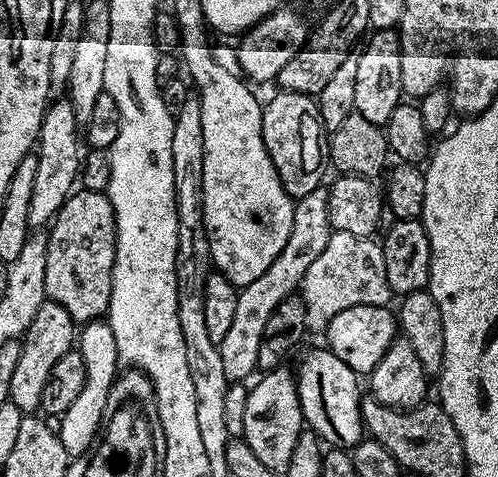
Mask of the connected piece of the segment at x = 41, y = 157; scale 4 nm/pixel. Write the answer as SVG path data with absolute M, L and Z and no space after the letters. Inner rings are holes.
M68 100L54 101L46 109L41 133L35 143L39 169L35 172L35 185L31 187L30 227L48 227L59 212L59 208L63 208L63 204L78 185L83 150L77 147L77 130L79 124L75 120L75 112L71 110Z

